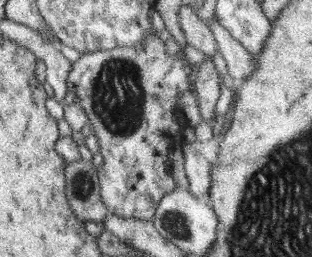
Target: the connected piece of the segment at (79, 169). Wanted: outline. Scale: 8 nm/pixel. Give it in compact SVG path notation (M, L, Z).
M75 160L65 167L66 198L73 214L83 221L99 222L109 212L101 200L98 169L91 161Z

